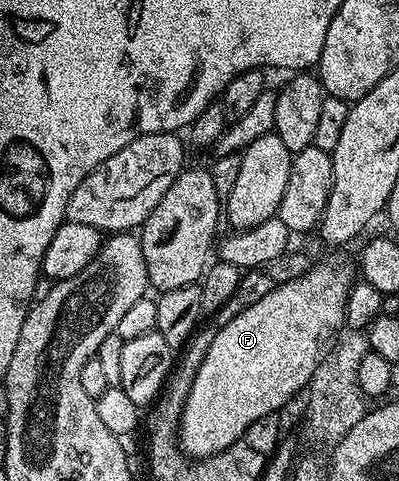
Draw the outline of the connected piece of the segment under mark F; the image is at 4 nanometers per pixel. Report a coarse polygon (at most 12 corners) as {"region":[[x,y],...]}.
{"region":[[314,263],[218,330],[182,408],[214,456],[317,376],[347,265]]}

